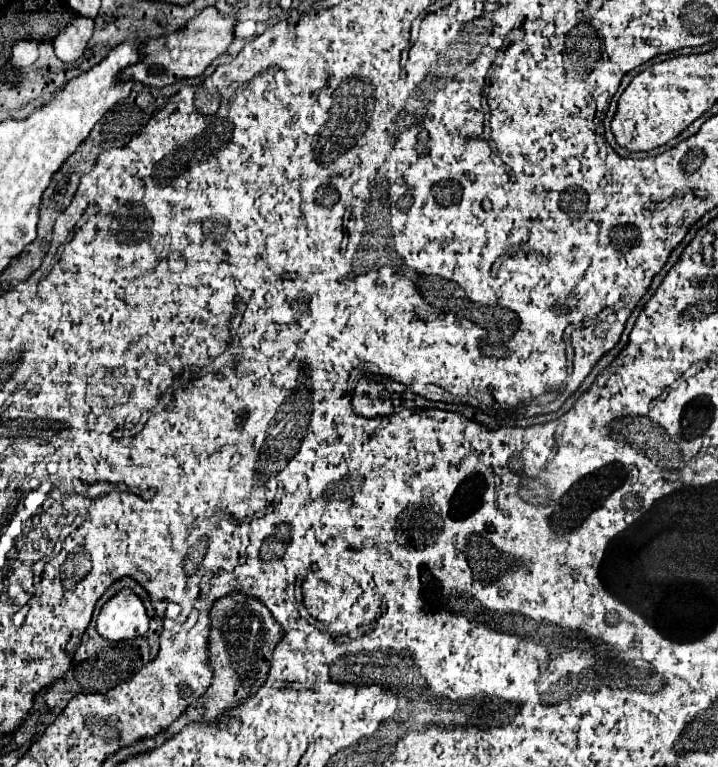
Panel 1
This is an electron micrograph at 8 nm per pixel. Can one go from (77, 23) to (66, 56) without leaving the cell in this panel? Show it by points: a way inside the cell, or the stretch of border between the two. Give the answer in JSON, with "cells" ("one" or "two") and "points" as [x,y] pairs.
{"cells":"one","points":[[82,32]]}

